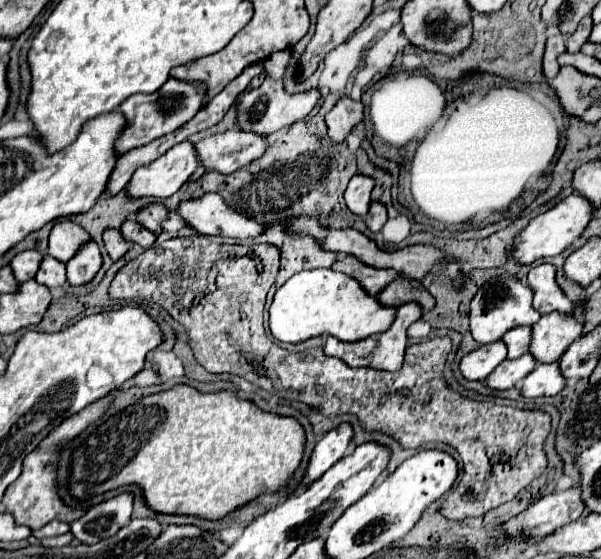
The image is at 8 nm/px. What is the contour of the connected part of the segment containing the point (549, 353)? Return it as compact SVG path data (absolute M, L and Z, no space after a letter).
M574 310L576 316L560 316L552 312L542 316L532 326L532 340L528 352L542 364L558 362L562 352L582 334L582 310Z

